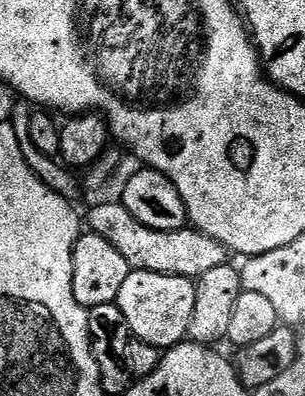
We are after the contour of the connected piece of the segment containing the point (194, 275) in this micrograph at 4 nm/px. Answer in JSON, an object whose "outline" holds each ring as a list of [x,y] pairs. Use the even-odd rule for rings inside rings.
{"outline":[[[121,201],[115,203],[99,203],[88,215],[85,215],[92,232],[109,241],[127,262],[128,268],[137,271],[153,271],[166,275],[180,275],[186,279],[198,280],[199,276],[209,273],[209,269],[217,269],[217,265],[228,262],[229,252],[222,243],[203,231],[184,229],[181,231],[158,231],[141,225],[125,209]]]}

